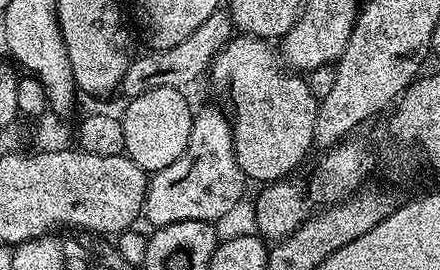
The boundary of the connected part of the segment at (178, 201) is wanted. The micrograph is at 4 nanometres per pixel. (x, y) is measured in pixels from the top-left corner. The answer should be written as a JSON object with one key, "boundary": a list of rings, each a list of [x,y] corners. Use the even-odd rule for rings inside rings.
{"boundary":[[[203,109],[191,119],[189,143],[169,167],[150,174],[142,216],[151,227],[182,221],[218,222],[218,217],[231,213],[243,197],[245,178],[235,158],[232,122],[215,109]]]}

